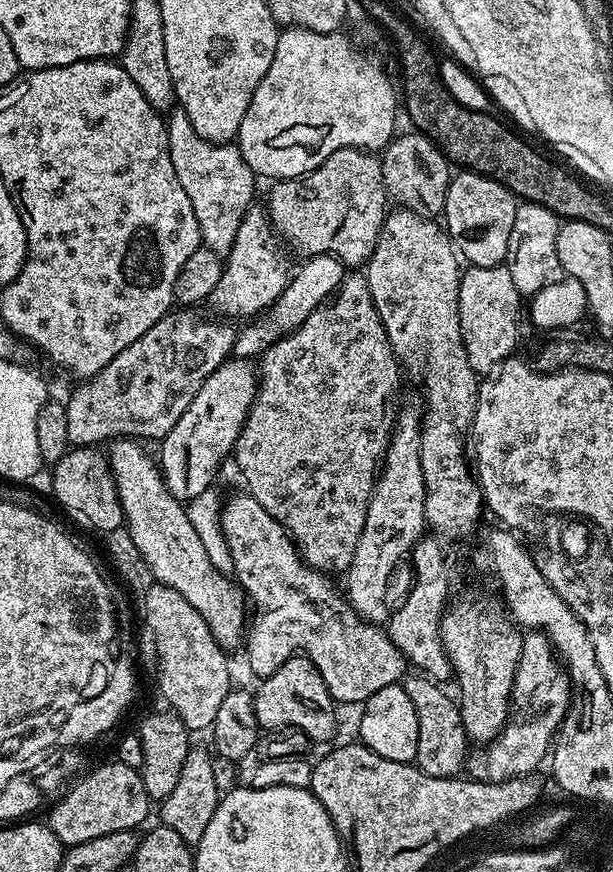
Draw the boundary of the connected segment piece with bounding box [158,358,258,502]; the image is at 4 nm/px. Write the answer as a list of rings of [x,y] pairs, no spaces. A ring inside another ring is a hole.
[[[236,359],[225,360],[218,366],[218,370],[214,370],[214,374],[210,374],[210,378],[206,378],[206,382],[202,382],[202,390],[198,390],[198,394],[194,394],[194,402],[186,406],[186,414],[182,414],[182,418],[174,422],[174,430],[167,432],[159,441],[158,467],[164,477],[164,485],[168,487],[168,493],[178,501],[187,502],[209,491],[213,487],[212,479],[215,478],[220,463],[227,456],[229,459],[233,455],[236,439],[246,422],[258,387],[257,365],[248,360]]]

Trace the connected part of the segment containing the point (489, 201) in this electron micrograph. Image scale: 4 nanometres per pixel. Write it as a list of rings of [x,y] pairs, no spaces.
[[[467,170],[457,173],[457,176],[455,173],[448,181],[448,193],[442,213],[446,231],[458,245],[459,255],[465,261],[468,259],[467,263],[471,267],[494,268],[503,265],[508,259],[510,230],[514,230],[517,197],[506,186],[488,176]]]

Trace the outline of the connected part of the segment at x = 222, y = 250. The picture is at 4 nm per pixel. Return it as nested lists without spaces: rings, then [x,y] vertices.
[[[176,108],[169,113],[166,127],[174,172],[198,219],[201,243],[217,255],[226,256],[232,249],[242,218],[253,205],[255,172],[242,158],[237,145],[216,144],[202,138],[183,109]]]

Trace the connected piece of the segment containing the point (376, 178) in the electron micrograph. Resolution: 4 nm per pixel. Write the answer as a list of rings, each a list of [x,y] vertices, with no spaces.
[[[339,148],[330,154],[330,158],[326,158],[326,162],[322,162],[320,168],[294,180],[277,180],[271,186],[266,211],[272,231],[277,234],[285,232],[292,239],[293,246],[301,252],[301,257],[330,254],[345,266],[351,266],[363,265],[371,256],[386,215],[386,193],[379,155],[359,148]]]

